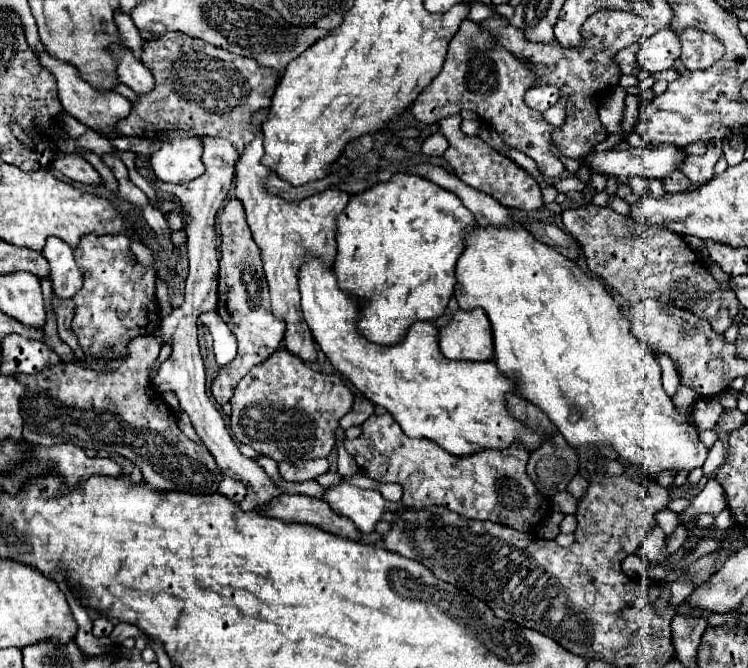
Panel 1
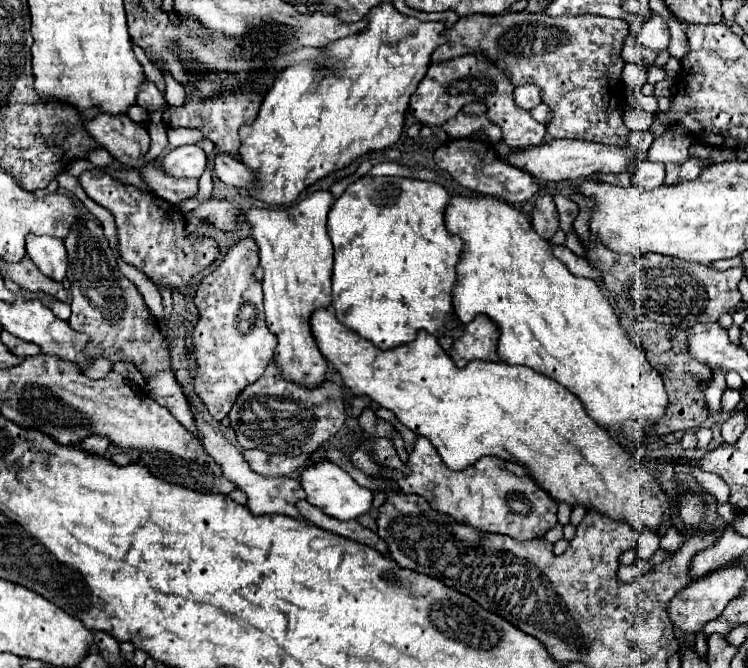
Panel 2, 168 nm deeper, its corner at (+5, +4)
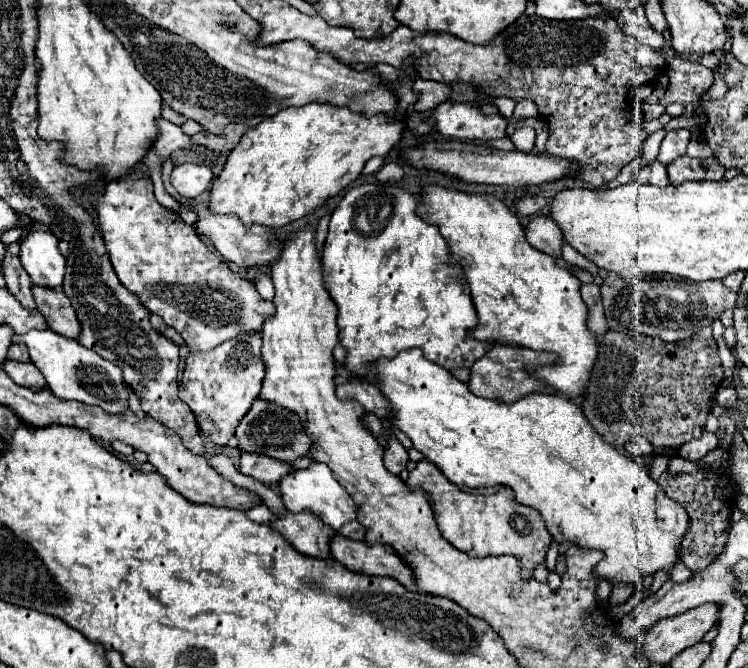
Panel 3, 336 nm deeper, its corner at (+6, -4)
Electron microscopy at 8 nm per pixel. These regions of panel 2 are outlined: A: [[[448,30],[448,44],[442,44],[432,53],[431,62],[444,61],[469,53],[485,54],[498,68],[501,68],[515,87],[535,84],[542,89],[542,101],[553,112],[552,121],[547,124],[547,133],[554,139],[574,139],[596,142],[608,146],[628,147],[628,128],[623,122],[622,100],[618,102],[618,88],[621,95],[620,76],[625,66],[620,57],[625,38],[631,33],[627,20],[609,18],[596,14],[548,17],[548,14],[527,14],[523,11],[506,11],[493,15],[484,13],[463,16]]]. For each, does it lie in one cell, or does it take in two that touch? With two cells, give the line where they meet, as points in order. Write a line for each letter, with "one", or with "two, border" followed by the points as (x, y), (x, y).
A: one

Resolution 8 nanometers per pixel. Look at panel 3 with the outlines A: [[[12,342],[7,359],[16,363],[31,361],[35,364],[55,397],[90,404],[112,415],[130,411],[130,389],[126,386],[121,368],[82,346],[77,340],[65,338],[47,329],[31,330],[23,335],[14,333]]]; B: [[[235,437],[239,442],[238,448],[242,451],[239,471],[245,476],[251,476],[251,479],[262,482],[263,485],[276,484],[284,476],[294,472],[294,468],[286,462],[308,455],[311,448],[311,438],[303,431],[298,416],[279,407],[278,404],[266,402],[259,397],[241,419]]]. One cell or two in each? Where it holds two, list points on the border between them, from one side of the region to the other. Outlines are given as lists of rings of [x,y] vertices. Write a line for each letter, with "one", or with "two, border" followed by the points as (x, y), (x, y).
A: two, border (13, 343), (22, 342), (27, 348), (30, 360)
B: two, border (242, 452), (263, 453), (285, 463)

